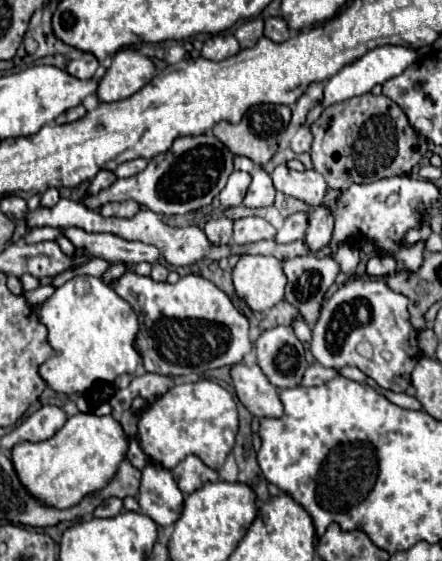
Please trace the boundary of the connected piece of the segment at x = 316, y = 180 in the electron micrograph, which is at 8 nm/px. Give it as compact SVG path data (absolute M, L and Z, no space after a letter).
M282 163L282 165L274 167L270 177L278 191L282 191L284 195L290 195L290 197L298 197L298 199L306 201L308 205L320 205L326 189L328 189L324 177L320 173L316 173L314 169L298 173Z

